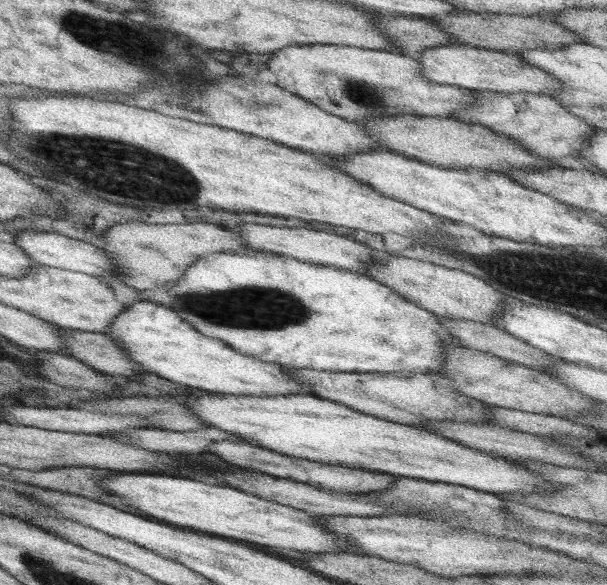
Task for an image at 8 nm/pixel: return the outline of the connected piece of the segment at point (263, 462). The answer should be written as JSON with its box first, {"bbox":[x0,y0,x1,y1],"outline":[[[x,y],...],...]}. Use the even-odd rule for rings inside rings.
{"bbox":[206,440,401,493],"outline":[[[220,440],[220,442],[212,442],[206,451],[222,458],[227,465],[303,482],[338,493],[382,492],[382,490],[388,490],[401,477],[388,472],[366,471],[344,464],[323,463],[307,458],[293,457],[246,442]]]}

